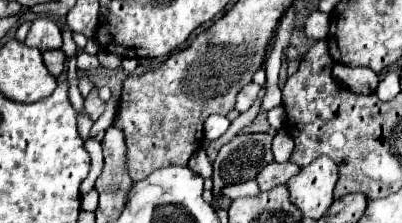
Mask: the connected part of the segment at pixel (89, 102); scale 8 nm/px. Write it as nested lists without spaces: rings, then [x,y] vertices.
[[[93,88],[89,92],[89,96],[85,98],[85,114],[89,114],[93,120],[97,120],[103,112],[103,100],[99,100],[97,96],[97,88]]]

